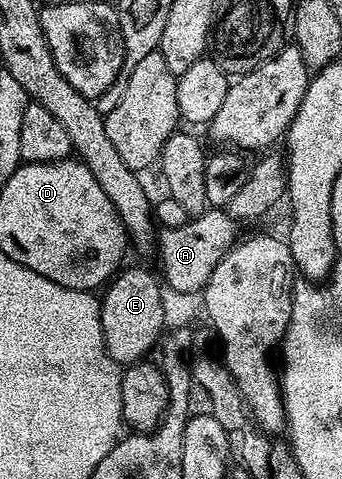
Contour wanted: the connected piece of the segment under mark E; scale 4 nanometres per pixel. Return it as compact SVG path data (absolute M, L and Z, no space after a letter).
M125 267L104 286L105 297L102 296L100 302L105 349L111 355L111 359L122 367L148 358L153 344L160 339L161 331L166 328L161 298L163 285L156 276L154 277L145 269Z

